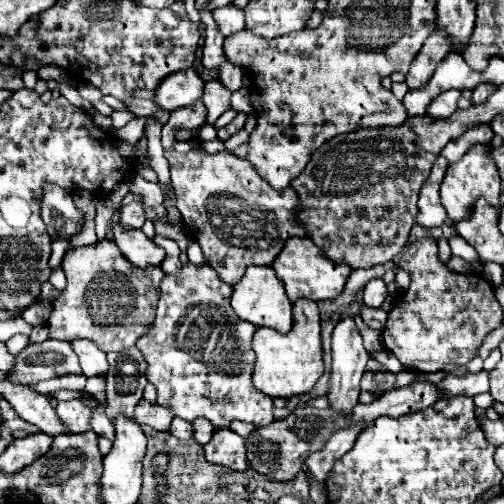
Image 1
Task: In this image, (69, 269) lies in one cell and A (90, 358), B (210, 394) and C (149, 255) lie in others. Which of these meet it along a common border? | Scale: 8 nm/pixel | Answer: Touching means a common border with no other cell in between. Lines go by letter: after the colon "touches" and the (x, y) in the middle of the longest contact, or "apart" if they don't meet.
A: touches (91, 341)
B: touches (154, 310)
C: touches (129, 260)

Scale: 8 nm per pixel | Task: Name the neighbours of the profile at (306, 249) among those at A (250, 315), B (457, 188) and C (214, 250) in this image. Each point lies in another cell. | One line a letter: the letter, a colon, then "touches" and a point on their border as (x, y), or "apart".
A: touches (282, 284)
B: apart
C: touches (282, 246)

